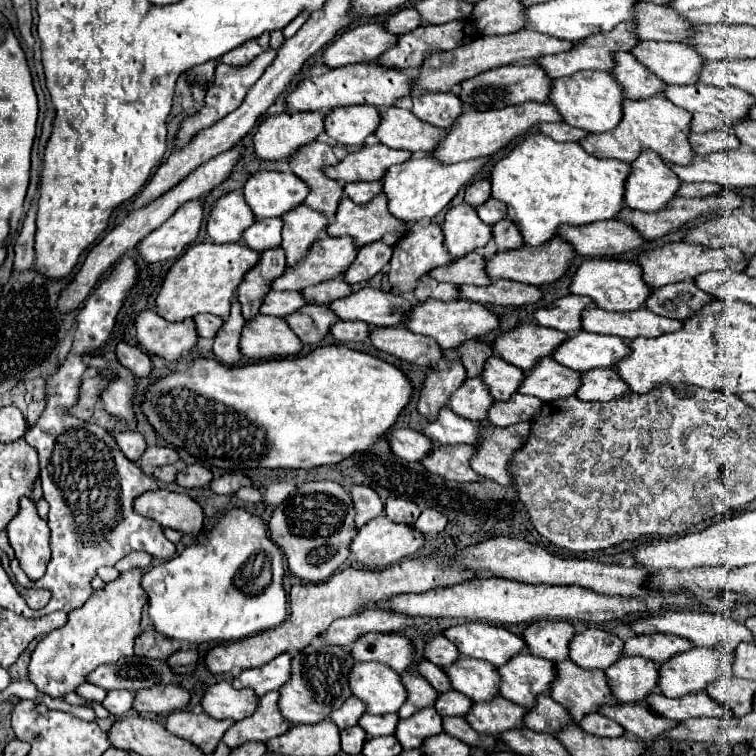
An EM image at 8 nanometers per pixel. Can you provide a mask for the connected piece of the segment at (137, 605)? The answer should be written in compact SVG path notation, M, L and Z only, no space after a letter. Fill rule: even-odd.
M140 568L122 572L118 580L98 588L82 608L70 612L68 622L62 628L52 630L38 642L28 664L28 678L40 692L60 698L74 692L76 686L84 682L84 676L100 664L114 664L120 656L134 654L134 640L142 632L142 608L148 604L146 592L140 584L142 574Z

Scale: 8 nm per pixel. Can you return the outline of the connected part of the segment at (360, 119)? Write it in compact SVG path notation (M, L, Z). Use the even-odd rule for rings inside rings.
M356 106L356 108L332 108L324 118L324 132L334 138L342 146L364 146L366 136L370 136L380 122L380 114L376 108Z

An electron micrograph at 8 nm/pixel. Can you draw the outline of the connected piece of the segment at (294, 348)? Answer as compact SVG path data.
M258 314L242 328L240 352L250 360L286 358L296 356L300 350L302 342L282 318Z

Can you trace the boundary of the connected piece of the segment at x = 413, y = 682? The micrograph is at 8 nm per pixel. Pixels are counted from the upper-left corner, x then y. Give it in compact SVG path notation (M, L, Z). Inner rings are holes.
M404 672L402 674L402 684L408 692L404 706L400 708L398 716L400 718L408 718L414 712L426 708L426 706L434 706L434 700L438 696L438 692L416 672Z

